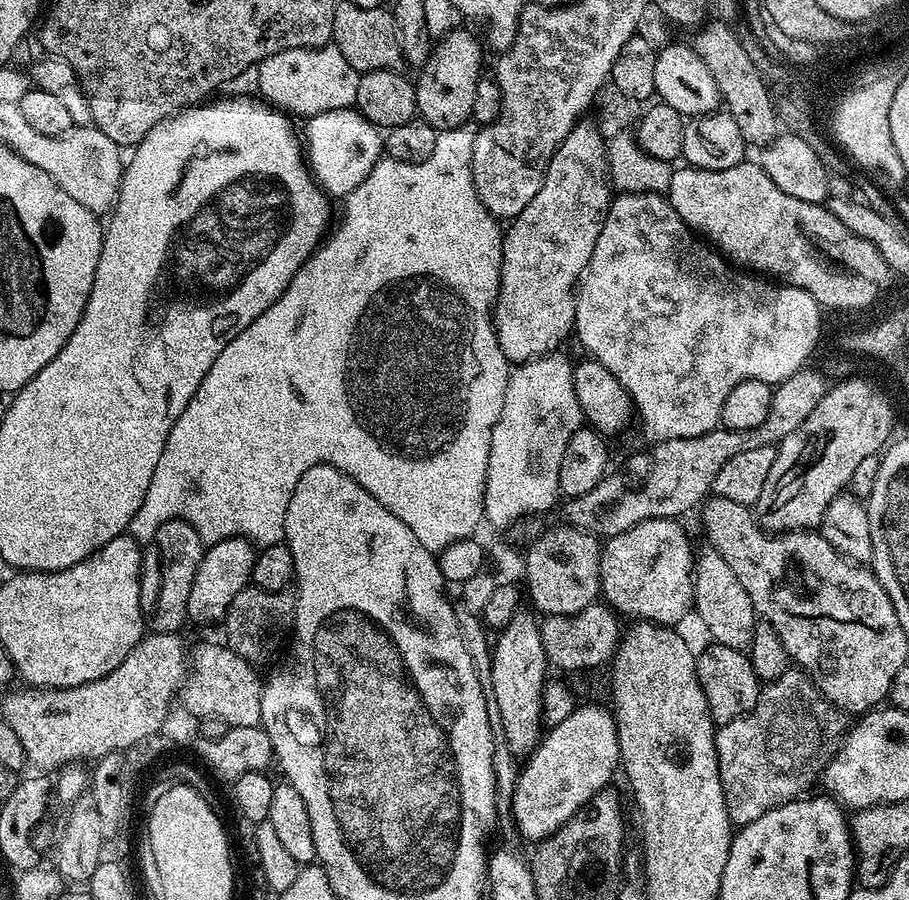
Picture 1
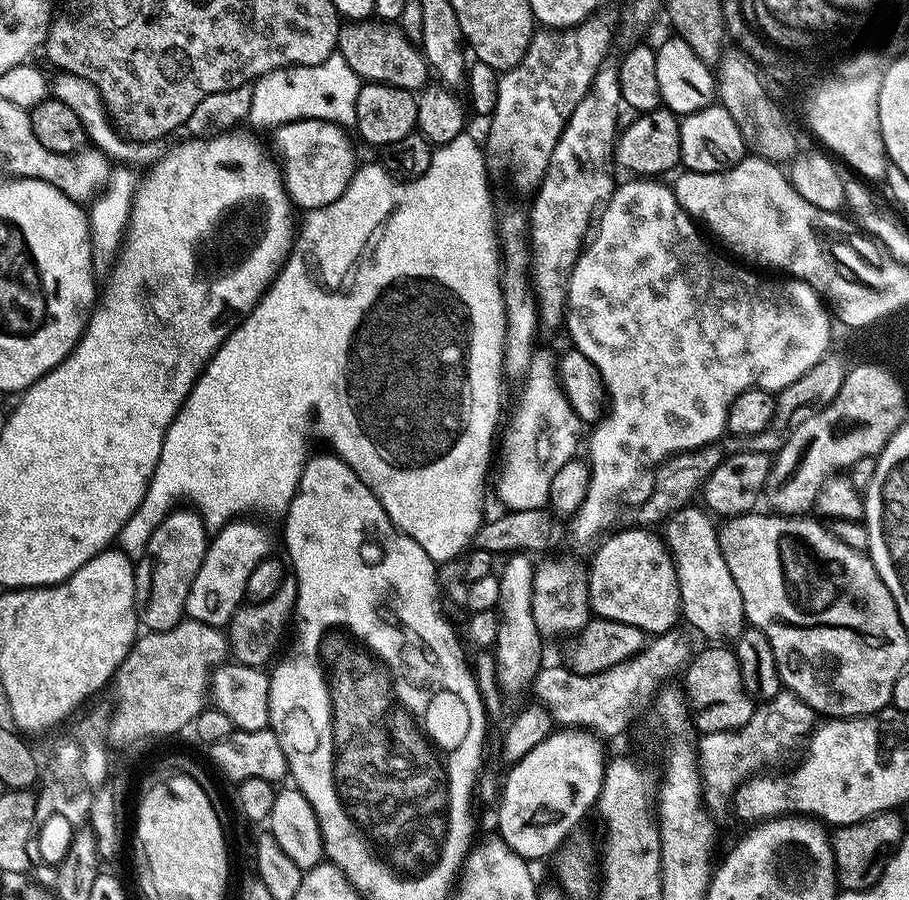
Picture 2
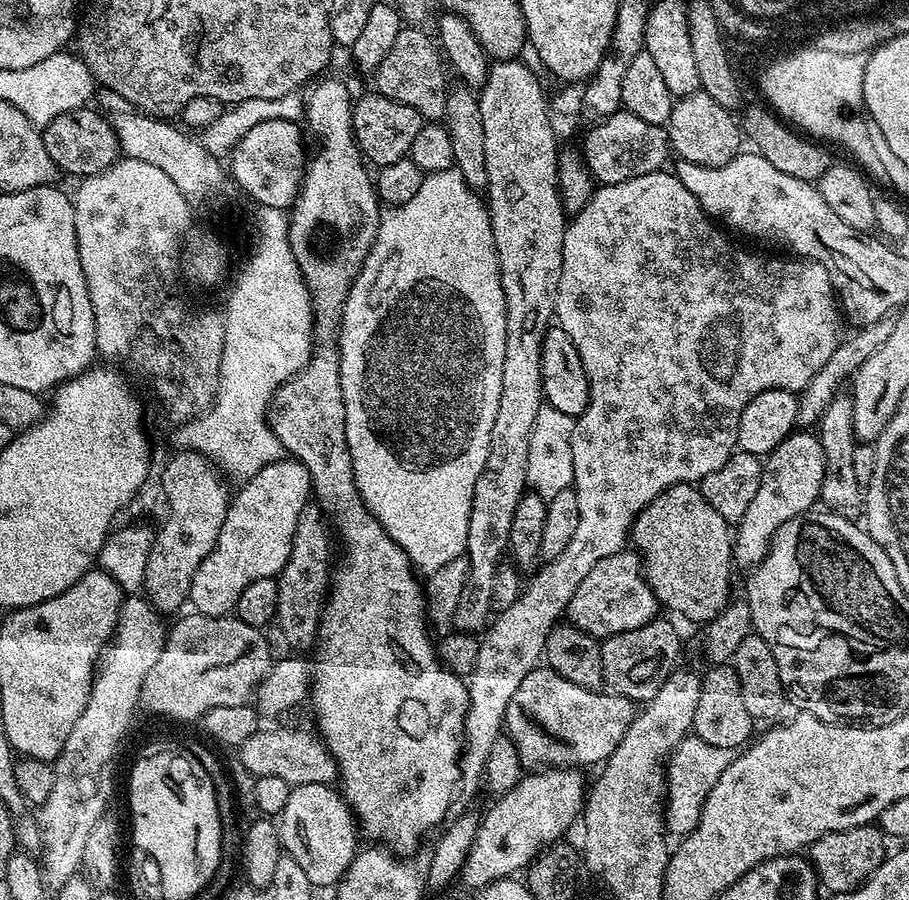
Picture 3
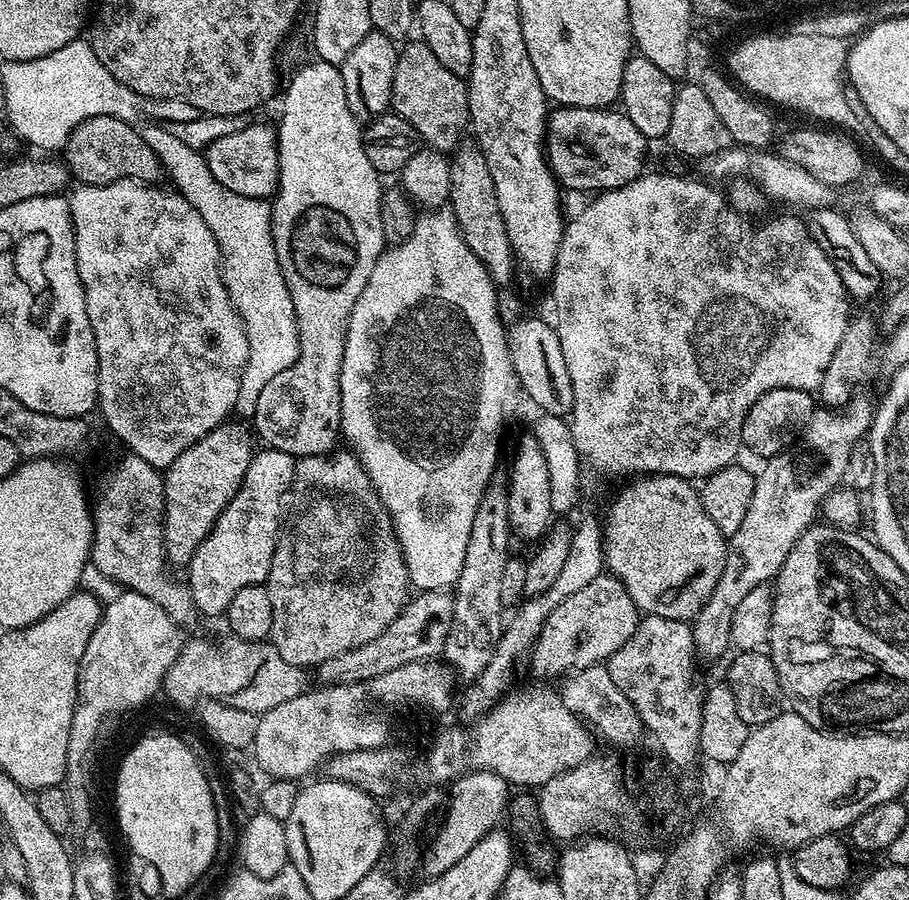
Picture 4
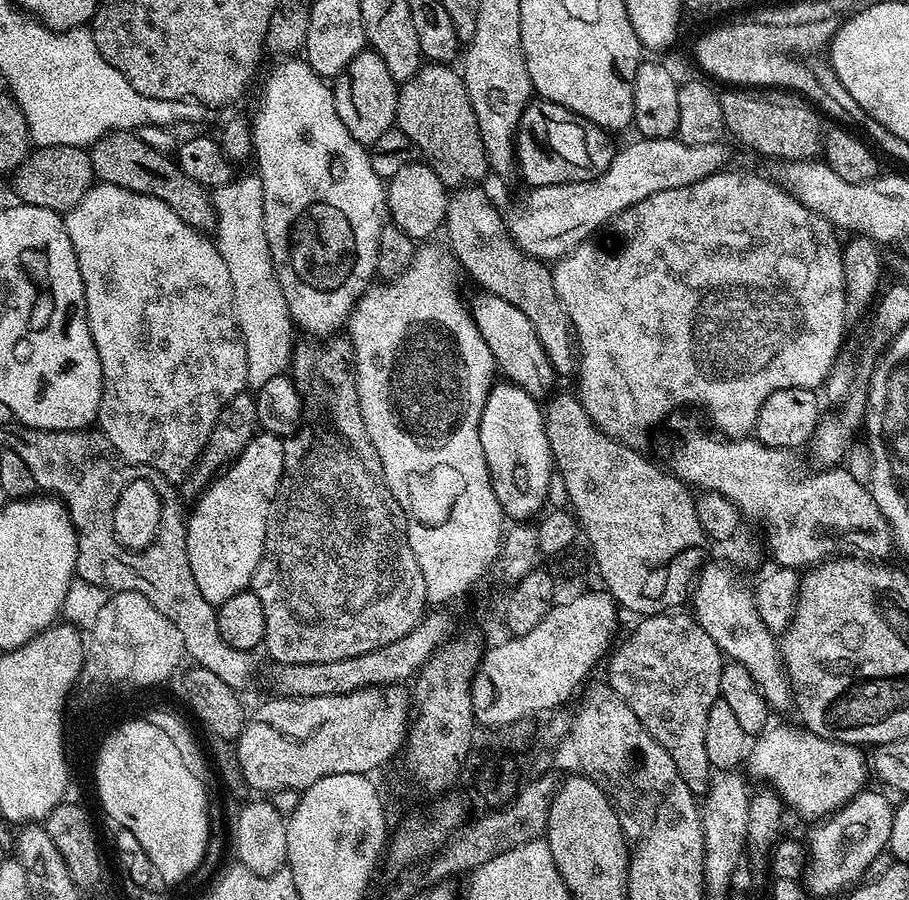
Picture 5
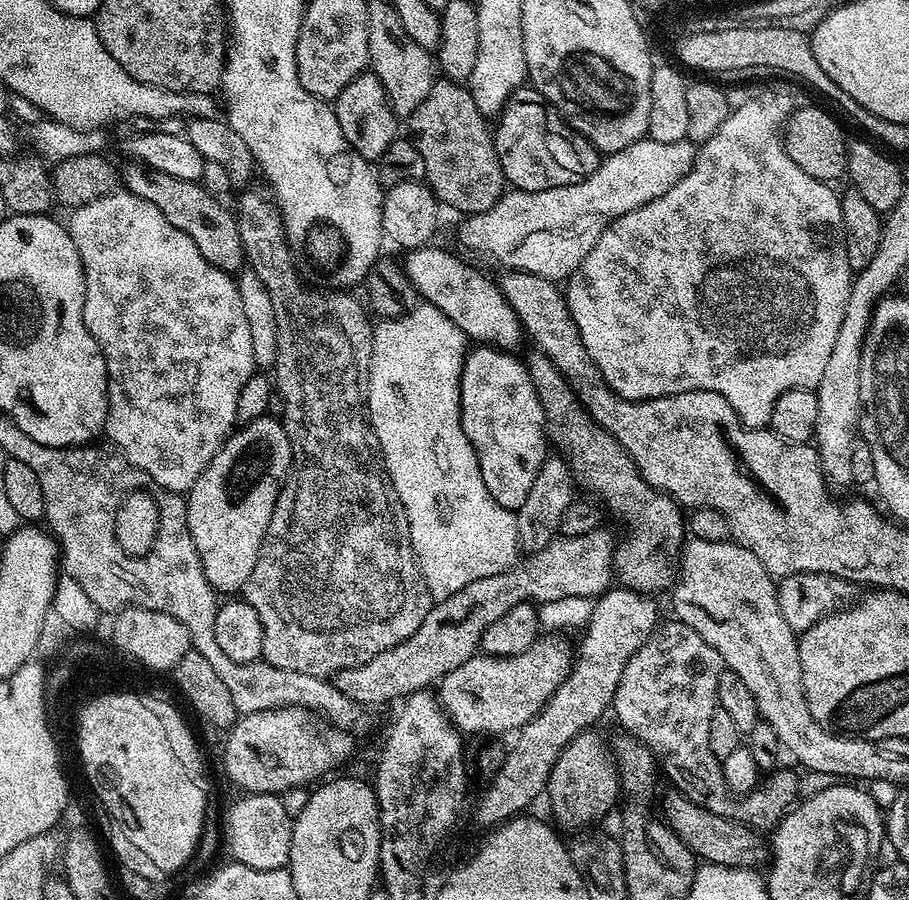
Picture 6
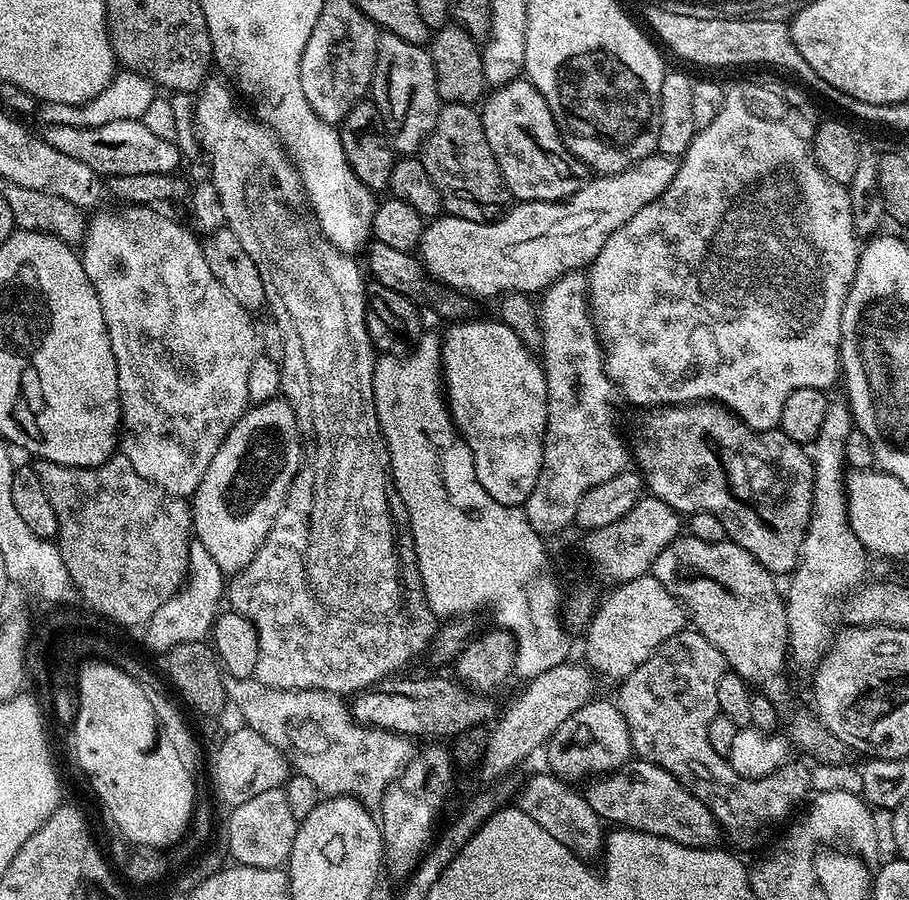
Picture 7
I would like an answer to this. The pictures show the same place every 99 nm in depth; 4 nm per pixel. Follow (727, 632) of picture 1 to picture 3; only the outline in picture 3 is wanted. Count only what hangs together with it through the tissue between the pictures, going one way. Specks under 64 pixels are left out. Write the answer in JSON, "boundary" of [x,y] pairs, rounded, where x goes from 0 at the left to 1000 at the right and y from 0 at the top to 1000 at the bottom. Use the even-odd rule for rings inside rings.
{"boundary":[[[743,538],[729,546],[700,573],[693,598],[705,620],[713,649],[729,674],[732,672],[750,686],[772,693],[785,689],[800,676],[804,666],[803,640],[807,637],[805,589],[765,539]]]}

